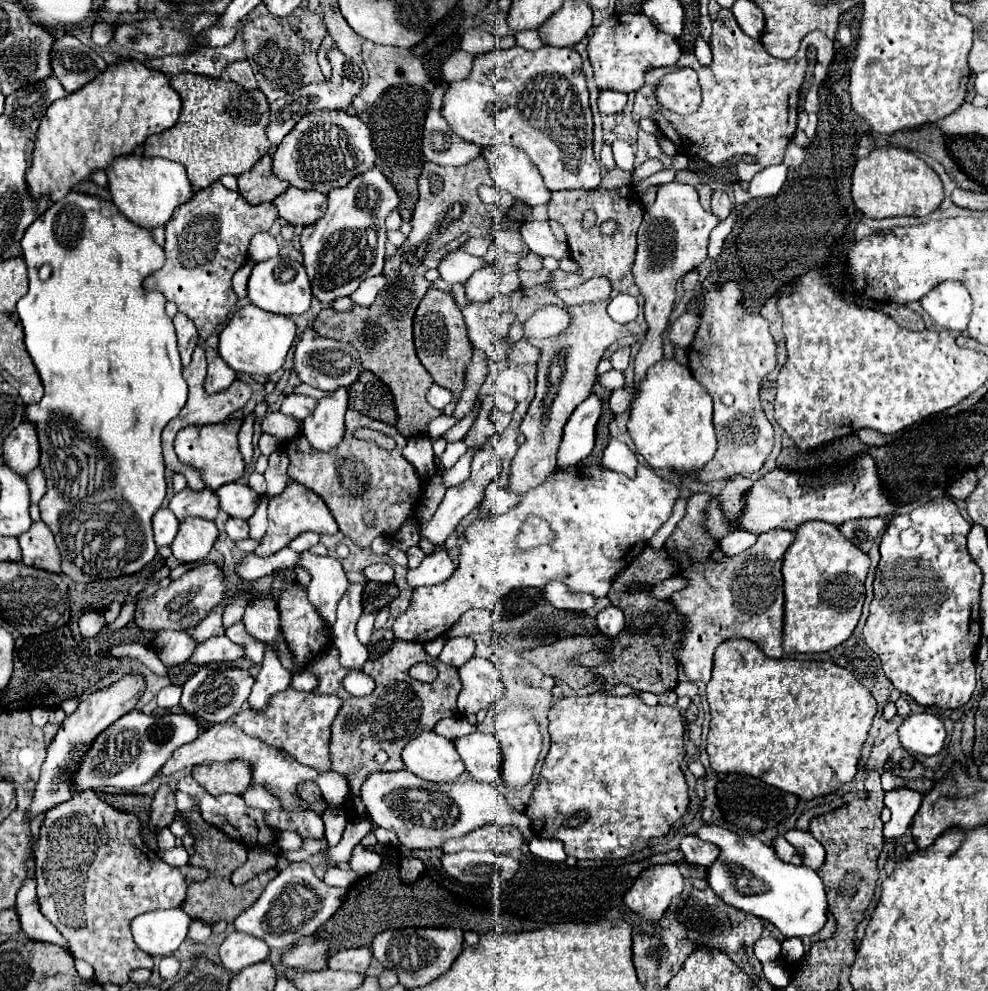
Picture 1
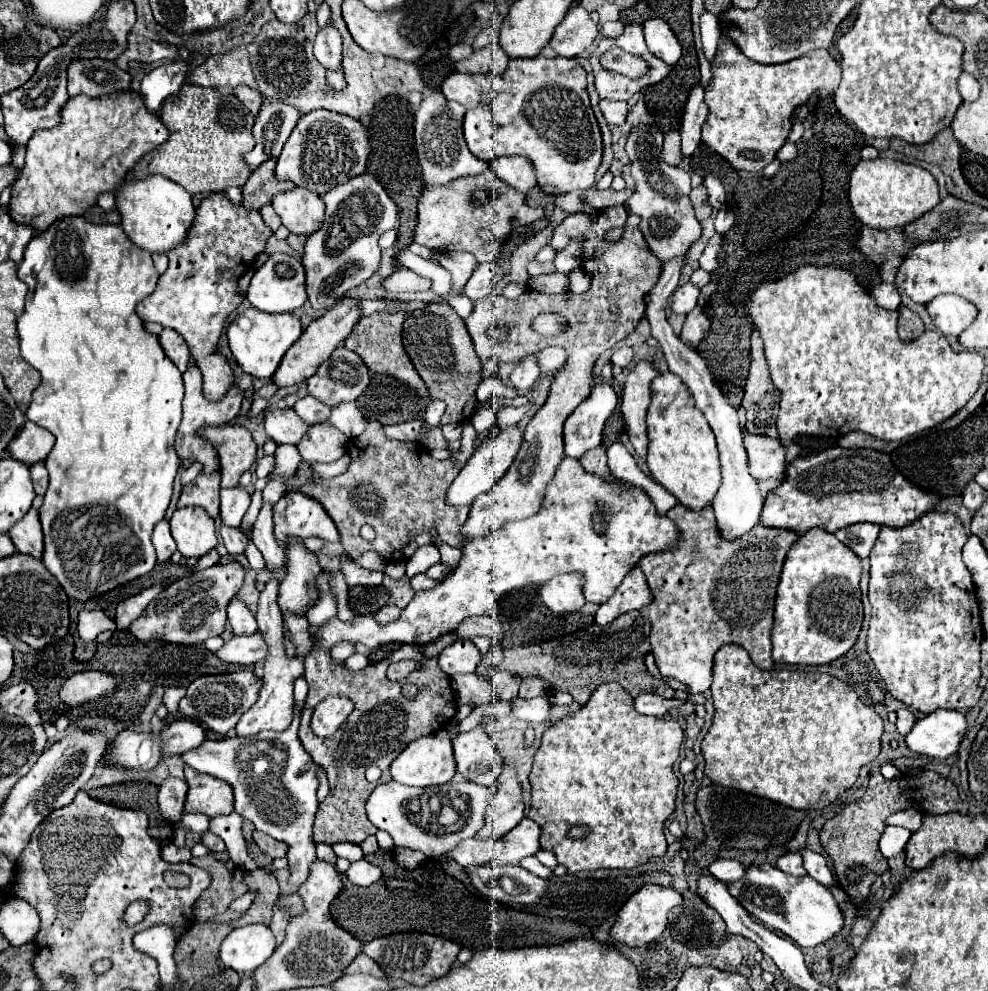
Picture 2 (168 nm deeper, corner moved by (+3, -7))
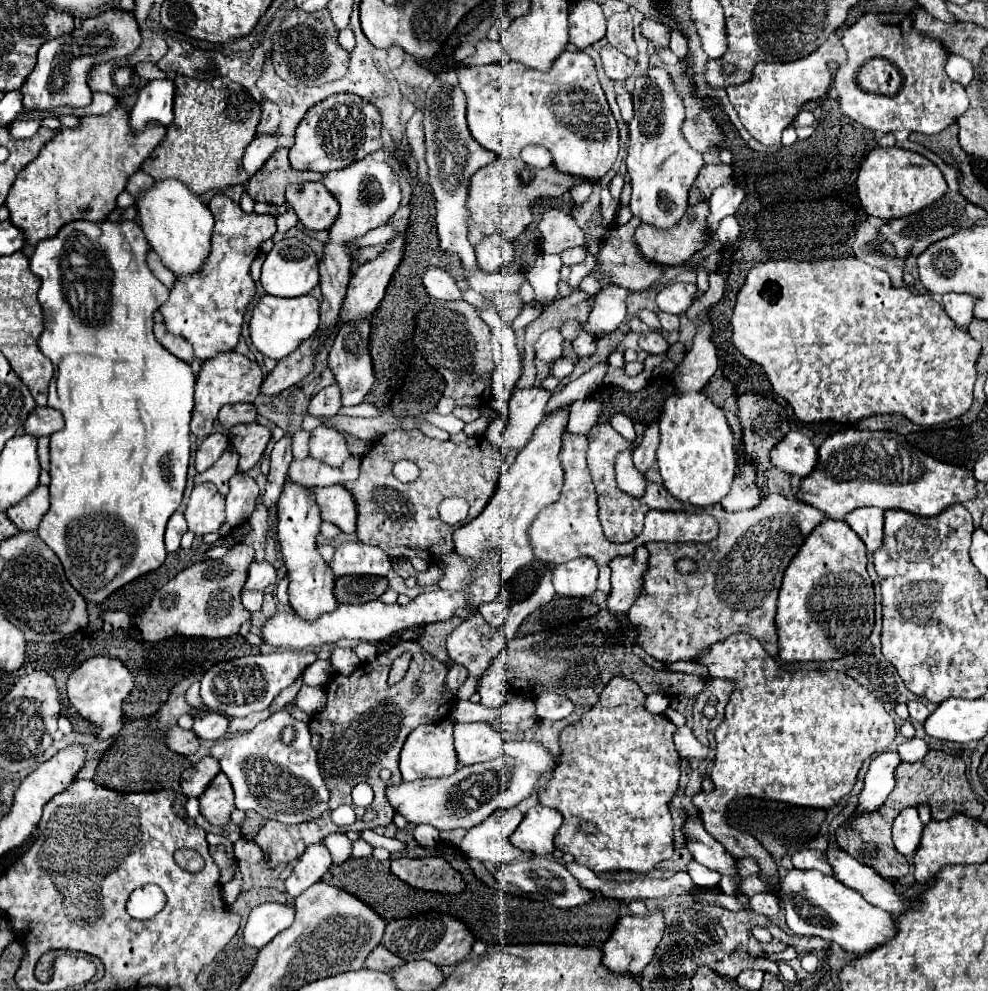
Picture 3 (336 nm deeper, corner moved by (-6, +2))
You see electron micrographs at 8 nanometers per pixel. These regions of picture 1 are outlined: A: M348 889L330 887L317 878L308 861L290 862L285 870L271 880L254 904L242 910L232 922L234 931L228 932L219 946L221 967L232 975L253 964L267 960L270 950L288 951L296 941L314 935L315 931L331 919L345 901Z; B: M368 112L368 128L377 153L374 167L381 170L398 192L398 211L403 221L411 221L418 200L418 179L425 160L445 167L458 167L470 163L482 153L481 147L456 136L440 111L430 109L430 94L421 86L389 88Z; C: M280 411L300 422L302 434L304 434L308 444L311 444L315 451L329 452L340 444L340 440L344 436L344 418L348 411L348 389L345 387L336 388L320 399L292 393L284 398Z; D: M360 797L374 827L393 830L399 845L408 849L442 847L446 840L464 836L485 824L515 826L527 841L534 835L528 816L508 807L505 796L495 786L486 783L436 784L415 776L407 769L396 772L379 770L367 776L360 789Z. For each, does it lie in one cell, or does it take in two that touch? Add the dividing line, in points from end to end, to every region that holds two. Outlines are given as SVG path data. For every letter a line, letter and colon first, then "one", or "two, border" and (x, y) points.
A: two, border (234, 931), (243, 931), (258, 937), (270, 949)
B: two, border (430, 109), (425, 116), (421, 135), (421, 153), (425, 159)
C: two, border (318, 399), (313, 410), (300, 423)
D: one

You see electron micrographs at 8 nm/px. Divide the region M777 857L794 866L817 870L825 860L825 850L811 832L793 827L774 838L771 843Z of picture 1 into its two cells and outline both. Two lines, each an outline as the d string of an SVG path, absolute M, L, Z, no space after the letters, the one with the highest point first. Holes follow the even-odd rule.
M793 827L784 832L784 838L792 844L801 863L811 870L817 870L825 860L825 850L811 832Z
M784 835L774 838L771 843L773 850L777 853L777 857L794 866L802 865L799 855L792 844L785 840Z

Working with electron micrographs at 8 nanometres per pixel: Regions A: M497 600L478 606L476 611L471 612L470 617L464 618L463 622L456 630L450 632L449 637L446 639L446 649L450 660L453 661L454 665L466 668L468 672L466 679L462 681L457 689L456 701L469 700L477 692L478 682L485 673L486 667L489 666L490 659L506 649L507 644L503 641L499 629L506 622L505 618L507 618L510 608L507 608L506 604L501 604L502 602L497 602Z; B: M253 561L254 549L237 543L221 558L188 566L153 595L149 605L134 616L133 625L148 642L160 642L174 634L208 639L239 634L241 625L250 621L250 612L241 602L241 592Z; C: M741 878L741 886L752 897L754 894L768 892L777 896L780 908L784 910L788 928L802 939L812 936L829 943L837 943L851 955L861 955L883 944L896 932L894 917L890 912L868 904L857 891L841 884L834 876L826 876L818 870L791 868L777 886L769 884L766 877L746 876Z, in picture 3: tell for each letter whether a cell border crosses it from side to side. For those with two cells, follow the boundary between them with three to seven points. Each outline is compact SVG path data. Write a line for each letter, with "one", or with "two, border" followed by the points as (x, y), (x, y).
A: two, border (476, 611), (489, 624), (498, 629)
B: one
C: one

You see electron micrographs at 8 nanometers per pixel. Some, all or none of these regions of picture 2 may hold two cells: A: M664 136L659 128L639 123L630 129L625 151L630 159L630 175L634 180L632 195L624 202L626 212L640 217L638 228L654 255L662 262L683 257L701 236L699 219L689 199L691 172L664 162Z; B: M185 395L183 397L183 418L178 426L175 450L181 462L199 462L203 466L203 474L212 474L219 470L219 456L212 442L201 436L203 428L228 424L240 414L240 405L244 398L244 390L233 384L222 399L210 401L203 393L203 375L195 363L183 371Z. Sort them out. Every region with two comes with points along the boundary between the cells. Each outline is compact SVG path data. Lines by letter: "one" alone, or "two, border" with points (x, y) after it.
A: one
B: one

